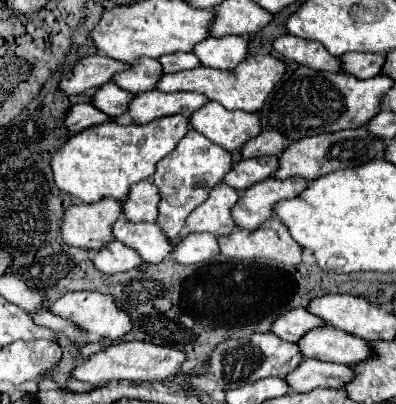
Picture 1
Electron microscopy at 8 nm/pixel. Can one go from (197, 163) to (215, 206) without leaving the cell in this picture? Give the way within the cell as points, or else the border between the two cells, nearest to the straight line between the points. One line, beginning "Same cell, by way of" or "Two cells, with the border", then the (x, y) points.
Two cells, with the border (185, 230), (189, 214), (195, 208), (204, 204), (205, 200), (208, 200), (213, 188), (223, 183)

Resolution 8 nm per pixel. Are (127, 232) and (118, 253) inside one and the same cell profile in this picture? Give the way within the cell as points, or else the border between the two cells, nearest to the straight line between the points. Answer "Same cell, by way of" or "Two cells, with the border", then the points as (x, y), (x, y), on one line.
Two cells, with the border (114, 239), (129, 245), (141, 255), (141, 258), (146, 263)

